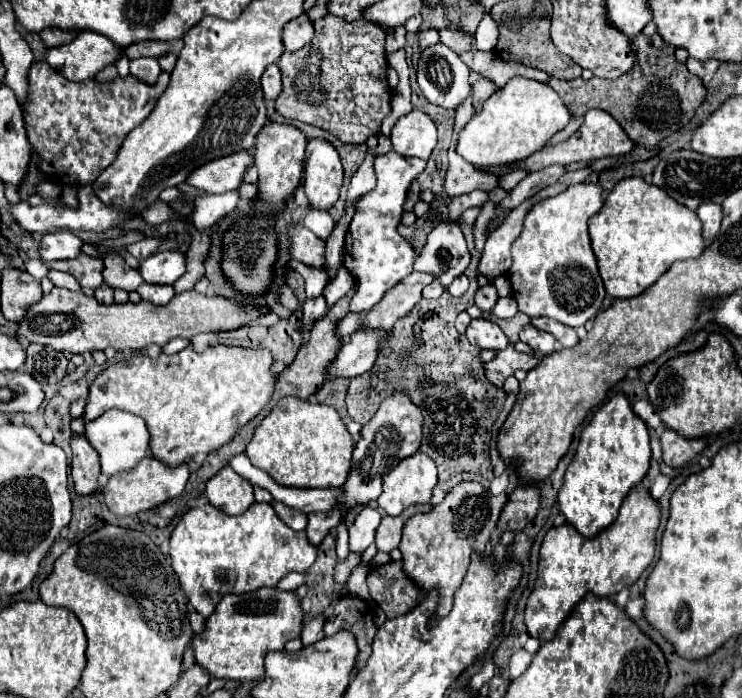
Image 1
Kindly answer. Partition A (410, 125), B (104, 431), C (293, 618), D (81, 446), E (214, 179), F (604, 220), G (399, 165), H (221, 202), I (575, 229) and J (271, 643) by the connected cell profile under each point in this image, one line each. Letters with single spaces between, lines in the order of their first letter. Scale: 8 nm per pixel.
A
B
C J
D
E
F
G
H
I

